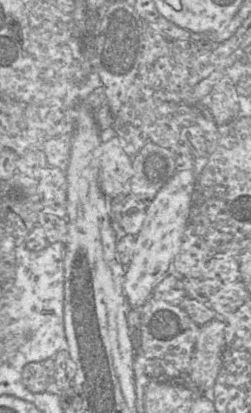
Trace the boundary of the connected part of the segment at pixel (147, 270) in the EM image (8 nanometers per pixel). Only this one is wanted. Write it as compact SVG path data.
M194 170L176 171L146 207L145 218L135 236L131 261L124 274L124 293L128 309L140 309L152 295L155 286L172 271L172 263L183 243L195 188Z

